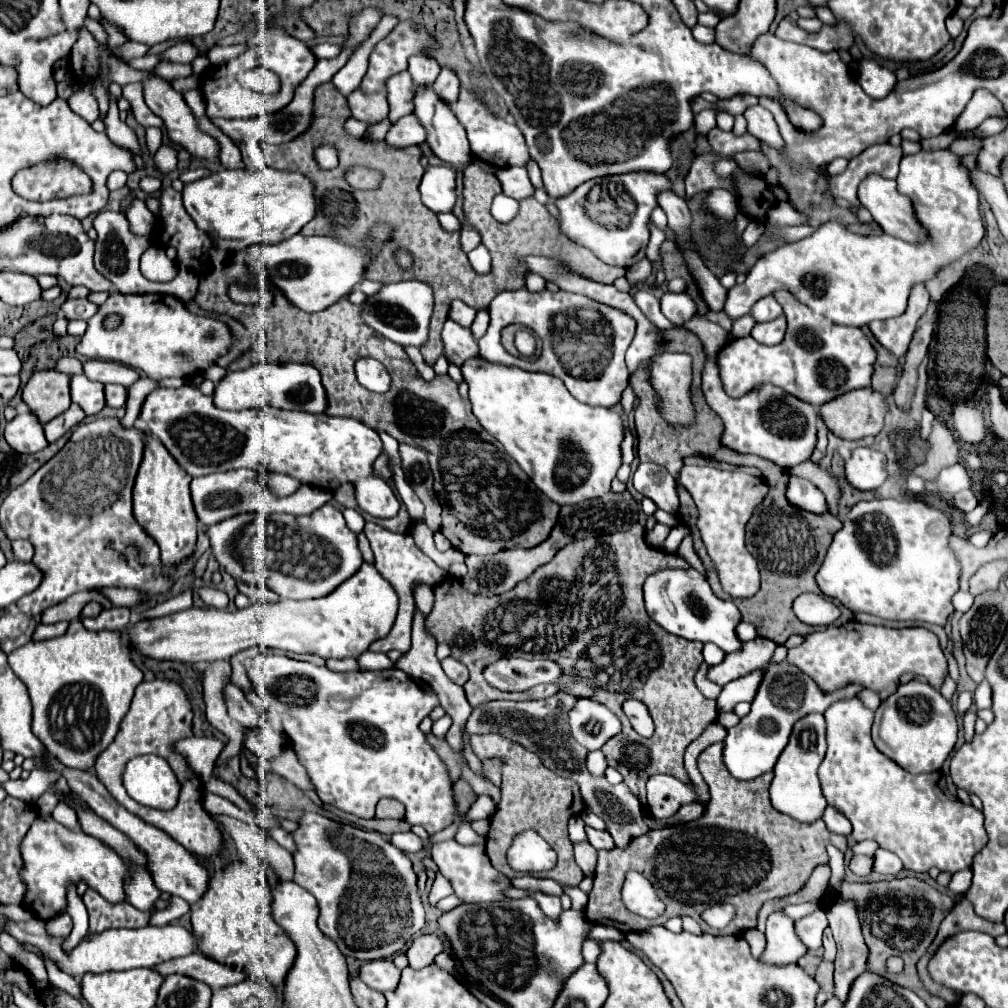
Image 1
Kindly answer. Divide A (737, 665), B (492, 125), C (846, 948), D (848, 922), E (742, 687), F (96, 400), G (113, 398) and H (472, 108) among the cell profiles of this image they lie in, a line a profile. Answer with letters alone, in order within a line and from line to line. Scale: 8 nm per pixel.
A
B H
C D
E
F
G

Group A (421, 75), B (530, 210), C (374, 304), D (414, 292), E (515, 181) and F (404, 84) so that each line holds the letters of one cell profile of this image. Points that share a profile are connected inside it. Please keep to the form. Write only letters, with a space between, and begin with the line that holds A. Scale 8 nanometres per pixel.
A
B
C D
E
F

